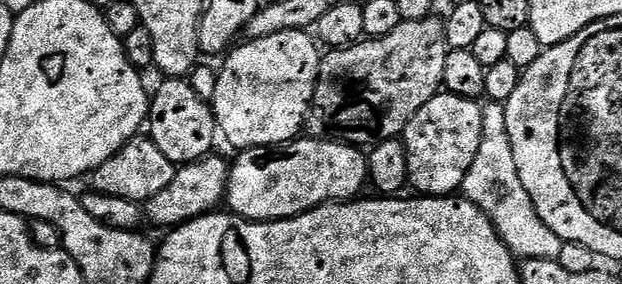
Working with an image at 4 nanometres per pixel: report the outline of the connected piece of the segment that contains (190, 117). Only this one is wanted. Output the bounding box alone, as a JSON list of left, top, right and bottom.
[149,78,217,164]

